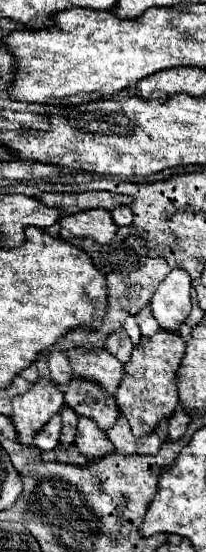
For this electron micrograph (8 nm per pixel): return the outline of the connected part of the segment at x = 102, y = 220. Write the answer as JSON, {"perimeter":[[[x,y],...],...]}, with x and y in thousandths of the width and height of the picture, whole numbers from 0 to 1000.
{"perimeter":[[[437,379],[417,386],[311,389],[291,397],[291,429],[359,433],[359,429],[437,429],[466,440],[534,440],[573,418],[553,408],[544,389],[515,379]]]}

